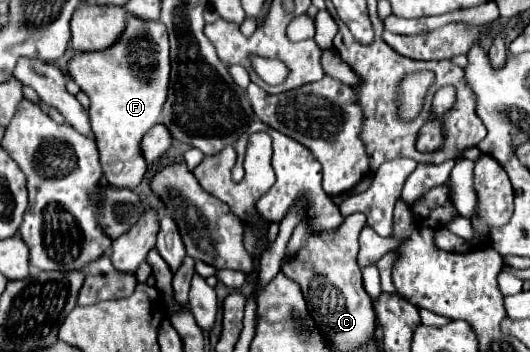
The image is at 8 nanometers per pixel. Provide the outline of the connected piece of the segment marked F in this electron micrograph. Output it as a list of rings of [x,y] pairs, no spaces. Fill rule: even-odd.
[[[129,17],[129,27],[113,49],[79,53],[69,61],[67,71],[91,99],[89,117],[107,181],[117,187],[135,189],[147,171],[141,139],[159,123],[161,109],[167,101],[171,71],[167,27],[163,23],[141,23]]]

